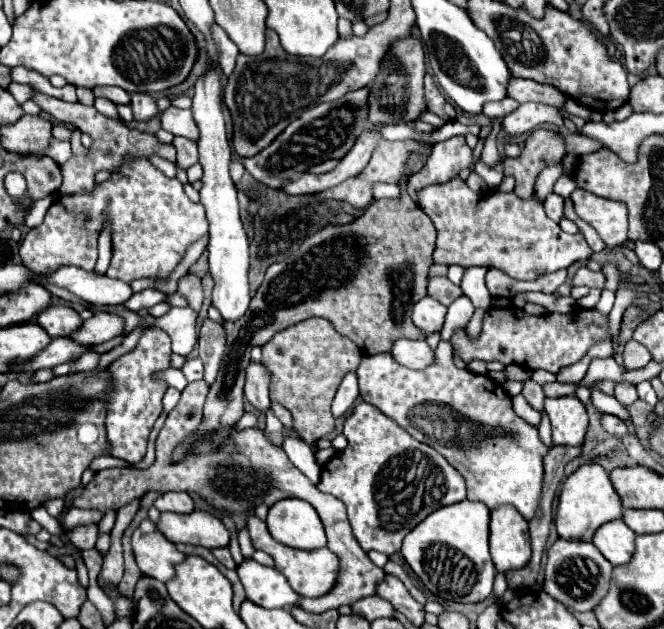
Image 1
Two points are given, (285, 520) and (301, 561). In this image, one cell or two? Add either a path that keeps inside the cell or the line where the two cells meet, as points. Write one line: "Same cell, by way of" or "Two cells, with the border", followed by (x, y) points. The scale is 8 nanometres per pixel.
Two cells, with the border (266, 522), (270, 534), (278, 542), (286, 546), (305, 551), (326, 547)

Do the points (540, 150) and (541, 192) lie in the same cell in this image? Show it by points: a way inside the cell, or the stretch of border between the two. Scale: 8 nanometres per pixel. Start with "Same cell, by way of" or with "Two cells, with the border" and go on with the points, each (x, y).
Two cells, with the border (535, 193), (535, 183), (538, 174), (548, 164), (560, 162), (563, 158)

